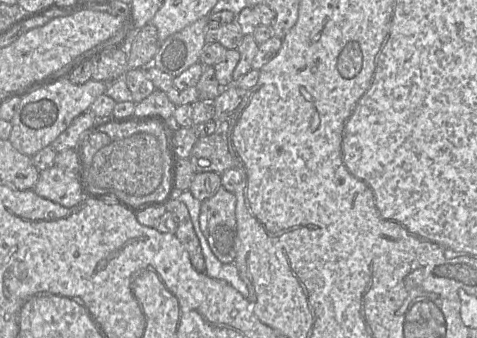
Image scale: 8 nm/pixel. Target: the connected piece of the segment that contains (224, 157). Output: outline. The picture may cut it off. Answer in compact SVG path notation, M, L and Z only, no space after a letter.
M229 120L219 121L214 133L198 137L189 161L196 173L215 172L219 175L236 167L235 159L228 147Z

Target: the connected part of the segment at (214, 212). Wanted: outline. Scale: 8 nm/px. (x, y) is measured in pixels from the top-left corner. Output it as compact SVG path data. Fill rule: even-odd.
M223 188L201 202L199 224L217 259L234 263L237 255L236 196Z

